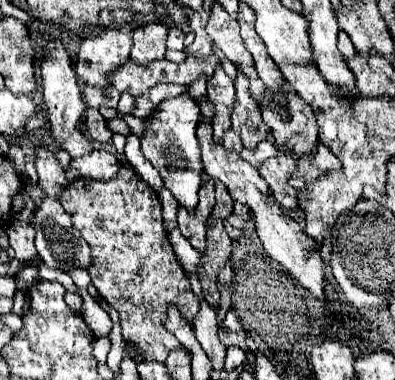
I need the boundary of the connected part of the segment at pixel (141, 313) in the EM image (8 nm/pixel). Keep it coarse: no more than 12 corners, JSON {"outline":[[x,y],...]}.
{"outline":[[131,166],[73,180],[63,210],[99,296],[145,360],[199,306],[157,192]]}

